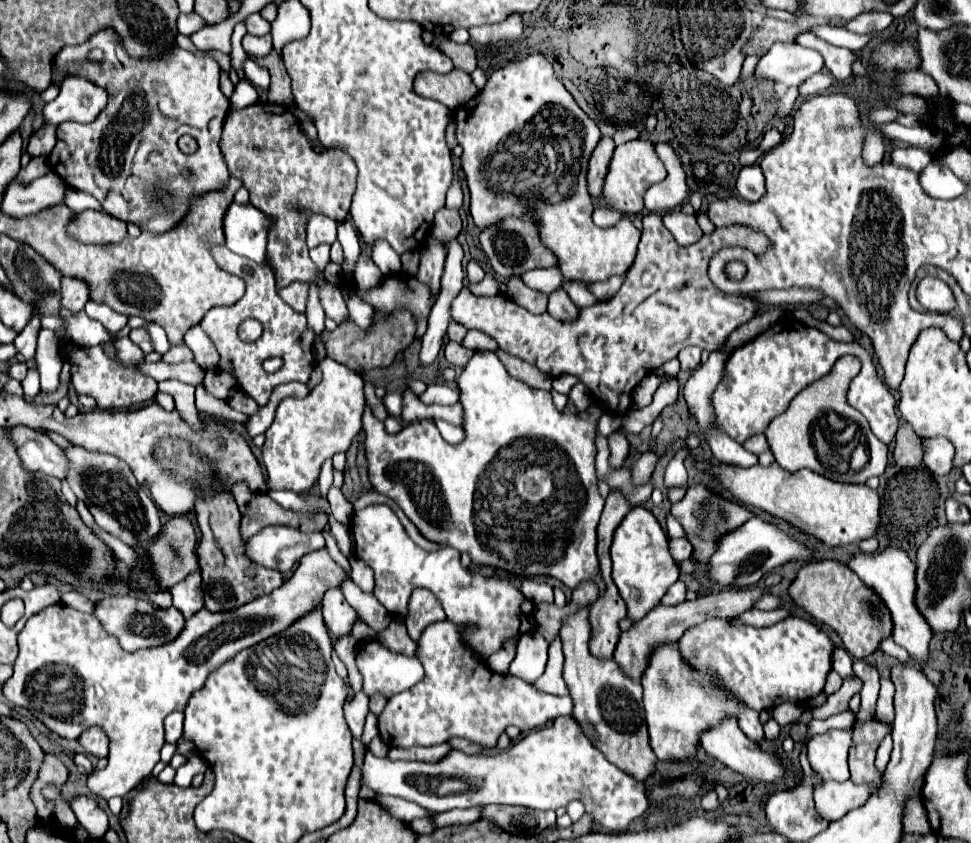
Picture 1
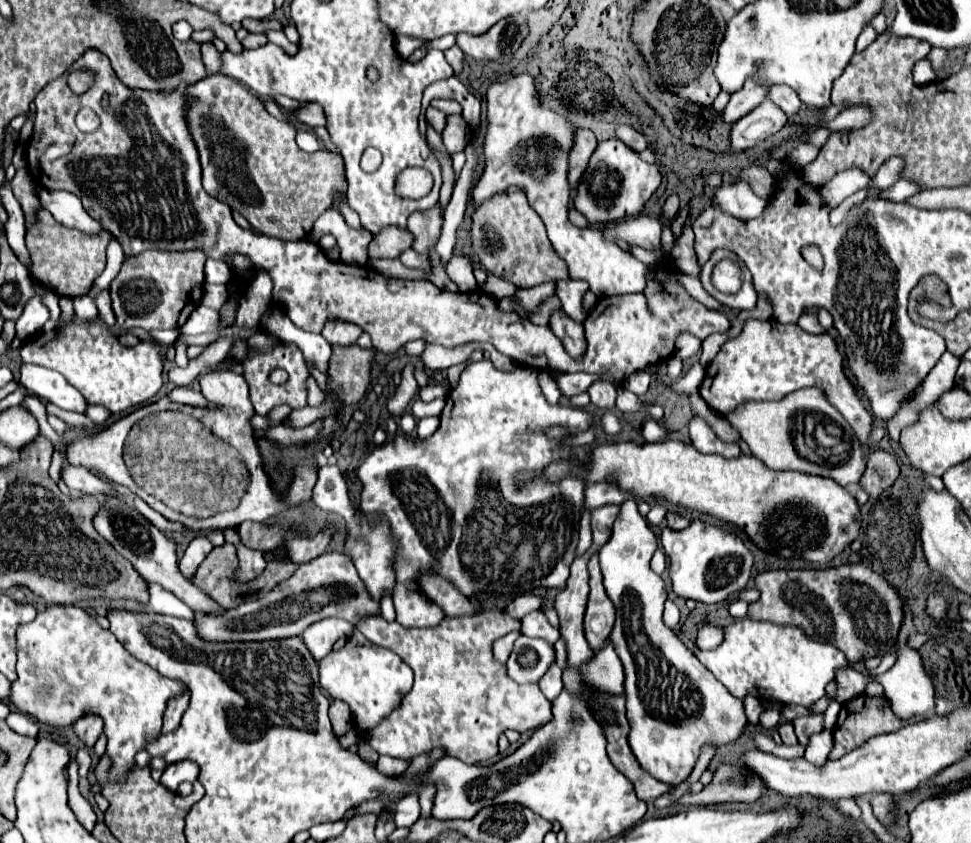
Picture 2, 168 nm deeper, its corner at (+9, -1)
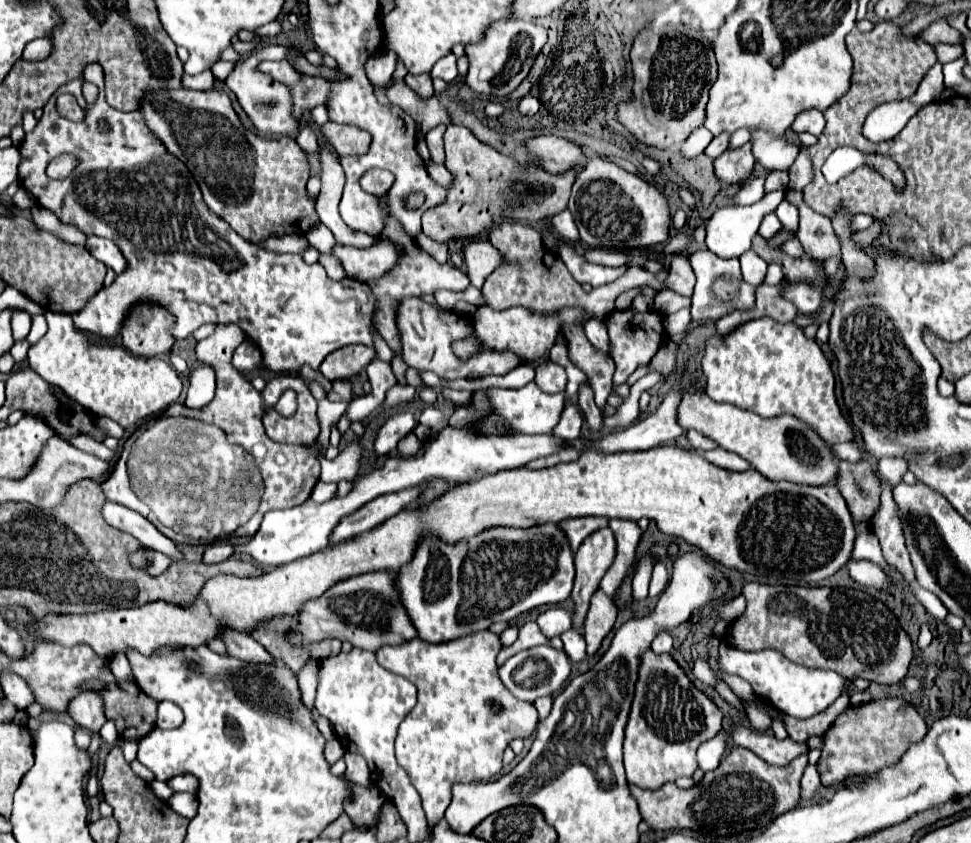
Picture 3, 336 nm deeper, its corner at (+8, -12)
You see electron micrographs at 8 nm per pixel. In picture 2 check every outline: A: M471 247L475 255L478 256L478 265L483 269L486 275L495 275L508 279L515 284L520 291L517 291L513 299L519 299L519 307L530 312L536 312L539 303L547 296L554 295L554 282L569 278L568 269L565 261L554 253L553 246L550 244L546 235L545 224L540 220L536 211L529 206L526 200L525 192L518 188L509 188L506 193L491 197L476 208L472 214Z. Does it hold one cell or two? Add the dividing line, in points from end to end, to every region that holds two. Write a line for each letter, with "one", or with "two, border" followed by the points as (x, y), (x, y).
A: two, border (553, 282), (544, 281), (527, 288), (520, 288)

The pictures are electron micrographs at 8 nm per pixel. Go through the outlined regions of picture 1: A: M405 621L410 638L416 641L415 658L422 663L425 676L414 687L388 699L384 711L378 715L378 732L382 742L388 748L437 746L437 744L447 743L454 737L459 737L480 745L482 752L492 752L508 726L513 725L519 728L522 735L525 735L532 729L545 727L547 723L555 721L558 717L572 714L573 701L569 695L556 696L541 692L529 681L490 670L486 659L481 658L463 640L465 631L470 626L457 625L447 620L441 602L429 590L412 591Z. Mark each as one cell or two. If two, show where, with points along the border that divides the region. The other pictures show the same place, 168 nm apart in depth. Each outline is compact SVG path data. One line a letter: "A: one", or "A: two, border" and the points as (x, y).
A: two, border (446, 619), (430, 623), (421, 632), (417, 641)

